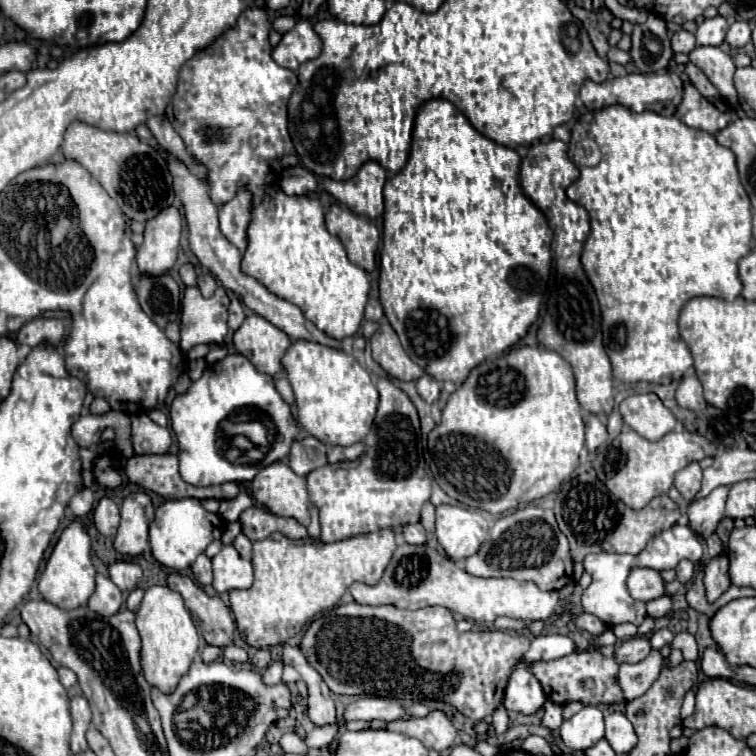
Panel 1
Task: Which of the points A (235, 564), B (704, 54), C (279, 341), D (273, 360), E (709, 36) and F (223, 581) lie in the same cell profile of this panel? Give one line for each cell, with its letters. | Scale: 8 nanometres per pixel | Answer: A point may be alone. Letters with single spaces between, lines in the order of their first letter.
A F
B
C D
E

